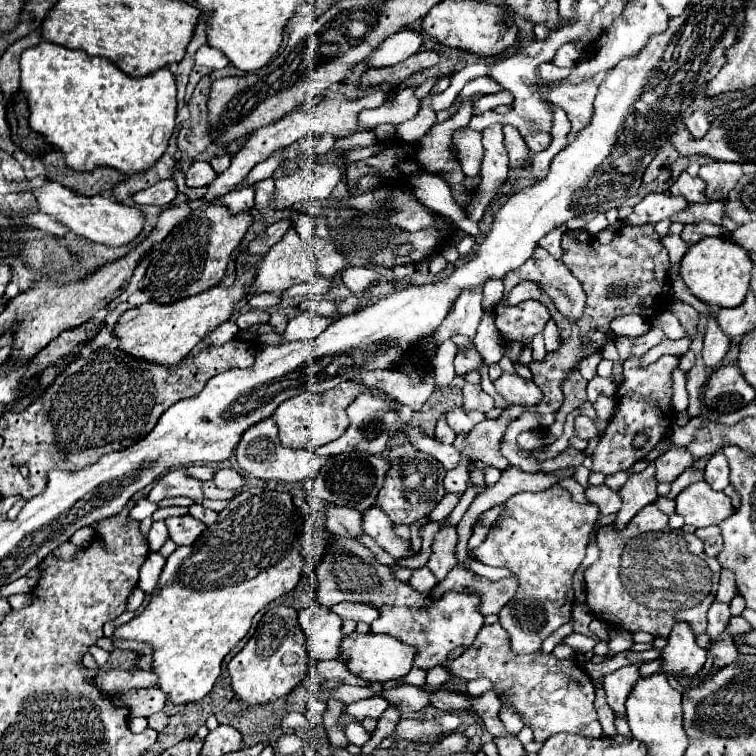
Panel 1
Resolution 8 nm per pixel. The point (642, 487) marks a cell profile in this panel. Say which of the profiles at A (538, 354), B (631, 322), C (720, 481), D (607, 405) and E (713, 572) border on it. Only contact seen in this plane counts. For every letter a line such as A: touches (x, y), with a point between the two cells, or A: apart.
A: apart
B: apart
C: apart
D: apart
E: touches (632, 517)

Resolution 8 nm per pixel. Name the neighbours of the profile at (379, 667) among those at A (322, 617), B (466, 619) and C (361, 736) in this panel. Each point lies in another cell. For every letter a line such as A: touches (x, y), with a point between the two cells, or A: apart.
A: touches (339, 646)
B: touches (400, 642)
C: apart

